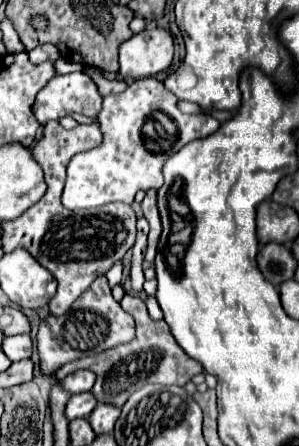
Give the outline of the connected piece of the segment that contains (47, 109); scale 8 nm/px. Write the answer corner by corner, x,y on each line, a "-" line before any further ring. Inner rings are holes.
68,73
52,77
38,93
34,103
34,115
40,125
50,119
62,119
70,113
82,113
96,117
102,105
102,97
94,81
86,73

